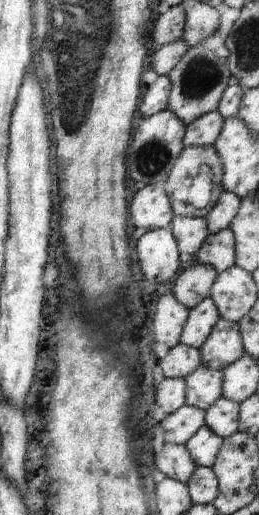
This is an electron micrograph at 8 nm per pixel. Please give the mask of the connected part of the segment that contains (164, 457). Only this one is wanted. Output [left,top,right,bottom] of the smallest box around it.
[155,443,198,483]

